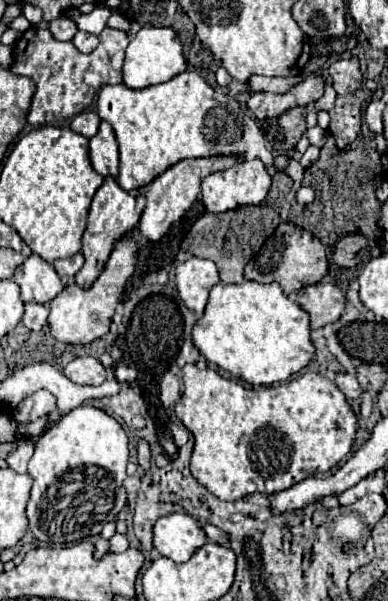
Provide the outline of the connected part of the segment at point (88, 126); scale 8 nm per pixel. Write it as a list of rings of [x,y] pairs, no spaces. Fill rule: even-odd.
[[[85,110],[81,114],[77,114],[71,122],[71,130],[83,134],[85,138],[93,138],[99,130],[99,124],[101,124],[101,118],[97,116],[97,112],[91,112],[91,110]]]

